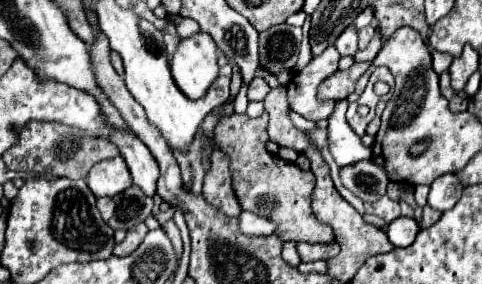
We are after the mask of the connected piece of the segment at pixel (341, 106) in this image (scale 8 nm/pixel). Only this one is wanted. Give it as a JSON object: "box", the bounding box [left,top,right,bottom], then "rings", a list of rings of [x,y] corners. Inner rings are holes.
{"box":[328,100,370,166],"rings":[[[340,100],[336,104],[334,114],[328,118],[328,146],[330,146],[330,154],[340,166],[348,166],[358,160],[370,158],[370,150],[362,146],[360,136],[356,136],[346,122],[346,108],[348,102]]]}

